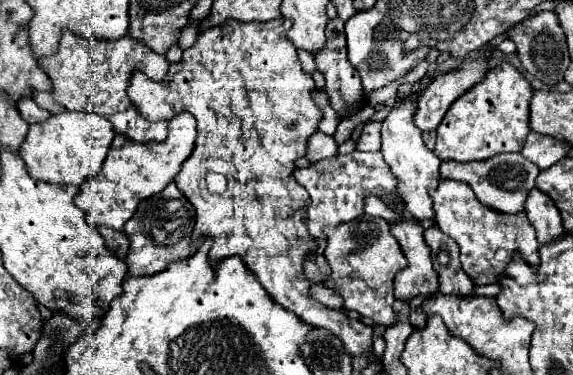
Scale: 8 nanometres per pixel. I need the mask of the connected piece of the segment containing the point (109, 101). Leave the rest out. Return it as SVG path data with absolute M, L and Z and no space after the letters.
M64 30L56 54L40 60L40 68L48 74L52 82L52 92L34 92L32 98L40 108L50 110L50 114L58 114L64 110L98 114L108 118L114 132L128 136L128 140L164 142L168 134L168 124L150 122L142 118L134 108L134 104L128 100L126 88L136 70L144 72L152 80L164 80L168 66L170 64L166 62L164 56L152 52L148 46L144 46L138 40L132 40L130 36L124 36L114 42L108 40L92 42L74 36L70 30Z

